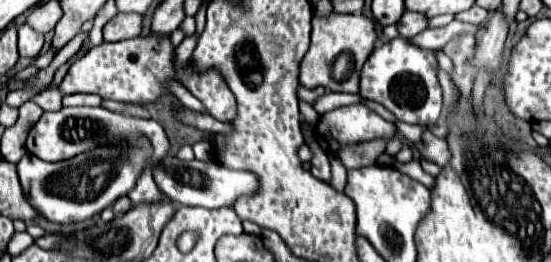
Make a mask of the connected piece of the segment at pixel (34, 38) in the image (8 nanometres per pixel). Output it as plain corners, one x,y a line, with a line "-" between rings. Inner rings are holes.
24,24
18,28
18,52
26,58
36,58
44,46
44,34
36,32
32,26

